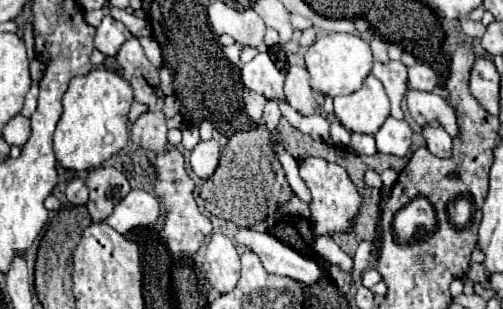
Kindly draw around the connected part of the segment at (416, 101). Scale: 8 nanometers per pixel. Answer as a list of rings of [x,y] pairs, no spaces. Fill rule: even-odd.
[[[407,91],[407,105],[411,111],[411,117],[417,125],[425,127],[425,123],[437,121],[451,137],[461,135],[461,125],[457,121],[455,109],[439,95],[425,93],[425,91]]]

